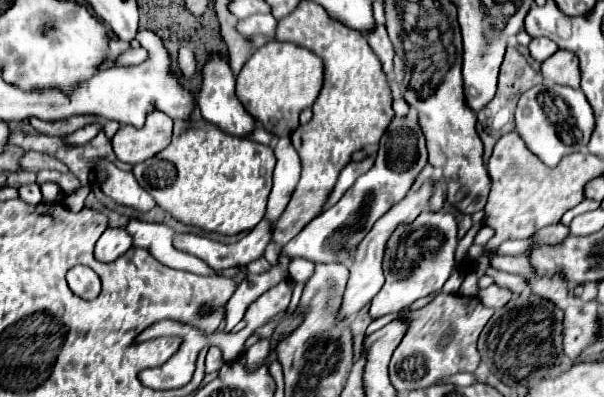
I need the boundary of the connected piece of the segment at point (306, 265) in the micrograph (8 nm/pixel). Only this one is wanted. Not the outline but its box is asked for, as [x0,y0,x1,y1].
[288,259,314,279]

